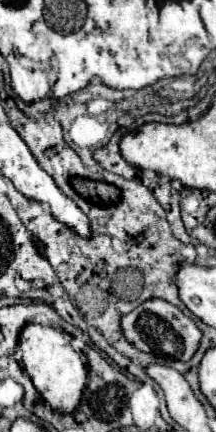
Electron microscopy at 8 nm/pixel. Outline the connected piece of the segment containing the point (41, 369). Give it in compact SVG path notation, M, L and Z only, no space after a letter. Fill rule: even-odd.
M31 323L21 333L19 349L23 353L21 361L25 365L25 371L29 373L43 399L51 405L51 409L57 413L73 413L81 403L83 391L87 389L87 369L81 361L81 355L71 347L69 337L53 327Z

